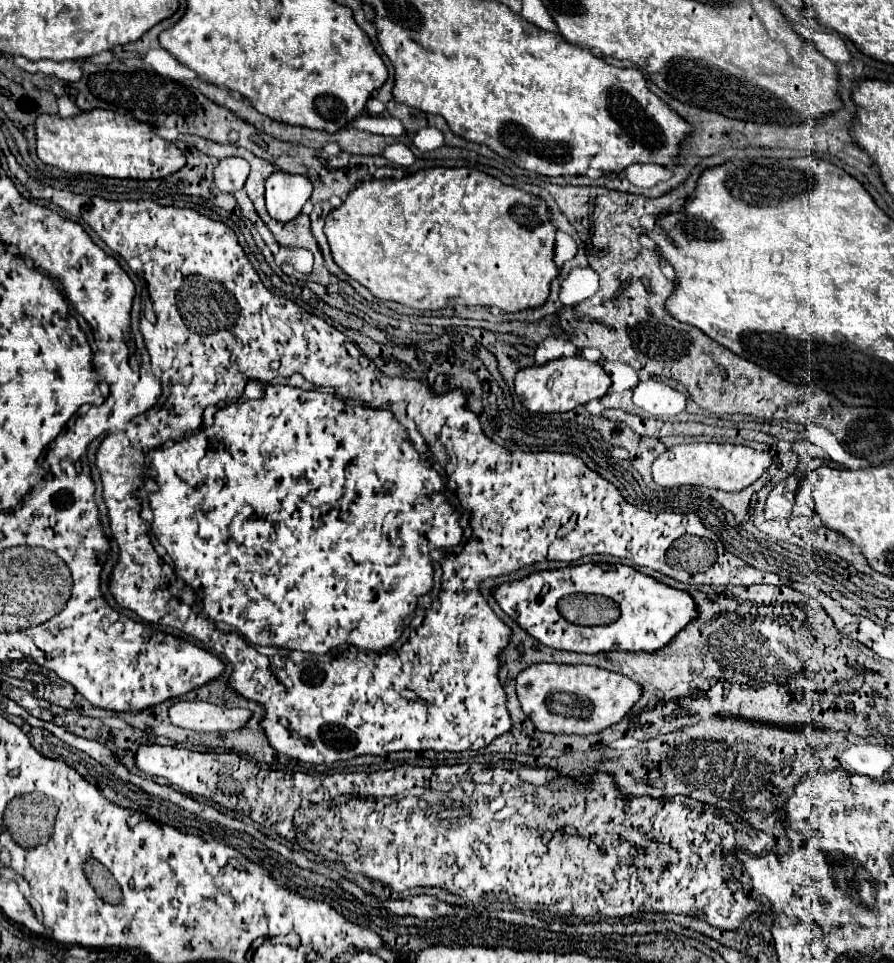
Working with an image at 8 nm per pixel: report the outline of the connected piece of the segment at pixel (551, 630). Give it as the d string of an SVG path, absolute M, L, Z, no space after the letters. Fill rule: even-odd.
M578 565L556 571L540 571L530 577L500 585L494 597L502 611L510 615L524 631L546 647L574 653L602 653L602 651L646 651L654 653L672 643L672 639L686 629L688 623L698 619L698 607L686 591L672 589L632 567L614 565L604 569L600 565ZM572 593L594 593L614 599L620 605L620 621L606 627L580 627L572 625L558 611L558 601Z

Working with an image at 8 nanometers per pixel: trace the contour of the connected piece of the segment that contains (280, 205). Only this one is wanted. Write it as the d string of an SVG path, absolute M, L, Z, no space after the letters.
M274 171L266 181L266 207L276 221L292 221L312 195L312 183L304 175Z

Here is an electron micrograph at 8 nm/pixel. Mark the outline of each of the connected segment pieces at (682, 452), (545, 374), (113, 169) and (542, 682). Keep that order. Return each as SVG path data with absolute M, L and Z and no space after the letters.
M688 443L674 445L666 449L652 465L654 481L660 487L680 487L680 485L698 485L720 491L742 491L750 487L768 467L772 457L768 453L758 453L752 447L744 445L718 445L718 443Z
M580 355L568 359L556 359L546 365L524 367L516 373L516 395L522 405L532 413L564 413L592 399L602 399L612 385L610 375L600 363L590 363Z
M106 109L82 111L68 119L42 113L36 117L34 127L40 161L68 173L90 173L116 179L158 179L182 169L186 163L184 153L174 143L160 139L150 125Z
M538 663L518 675L516 693L536 729L546 733L594 735L630 715L632 707L642 697L642 685L600 667Z

